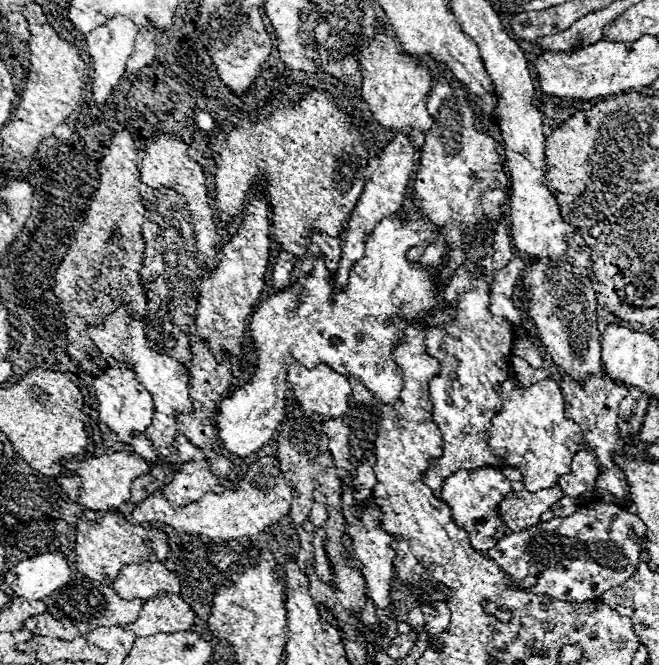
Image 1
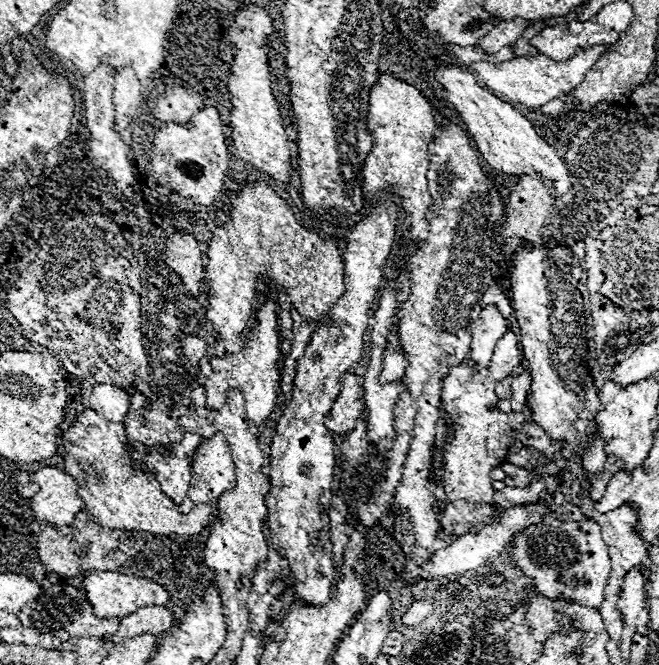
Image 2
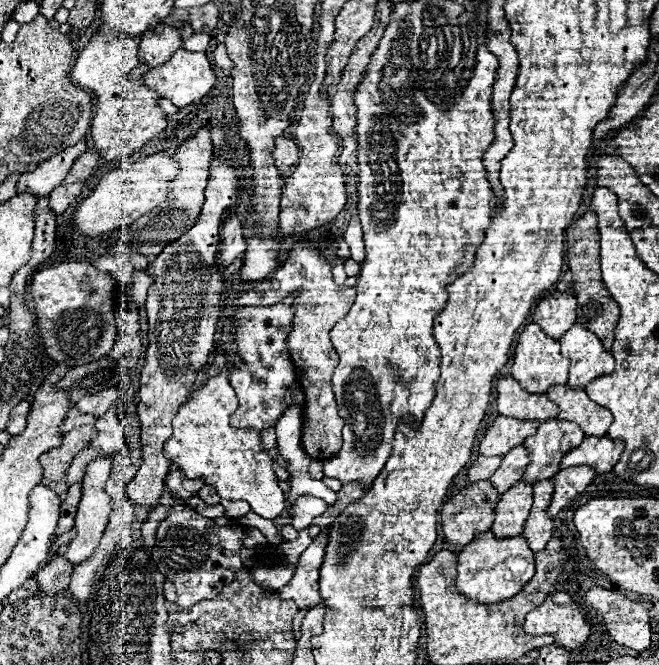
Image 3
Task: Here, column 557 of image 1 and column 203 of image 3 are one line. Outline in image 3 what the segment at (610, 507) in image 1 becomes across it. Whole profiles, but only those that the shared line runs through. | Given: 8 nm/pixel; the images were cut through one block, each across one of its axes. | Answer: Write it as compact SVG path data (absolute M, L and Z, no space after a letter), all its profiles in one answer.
M184 504L170 508L168 518L160 522L156 532L156 546L152 548L152 560L158 572L164 574L164 598L178 602L178 606L188 608L200 600L212 600L226 584L234 582L236 574L242 570L240 546L244 540L246 526L226 524L214 526L210 520L194 512Z

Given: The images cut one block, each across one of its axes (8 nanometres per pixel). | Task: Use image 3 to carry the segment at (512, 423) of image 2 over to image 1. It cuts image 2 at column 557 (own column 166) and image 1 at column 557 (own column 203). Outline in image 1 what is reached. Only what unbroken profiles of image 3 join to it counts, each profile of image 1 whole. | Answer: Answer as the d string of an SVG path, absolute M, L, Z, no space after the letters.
M460 266L446 284L446 300L458 304L458 318L452 324L430 328L426 336L428 354L434 356L442 370L436 378L430 380L430 398L434 404L432 422L442 432L444 438L444 454L430 462L430 468L424 474L424 482L434 492L440 492L446 478L450 478L458 470L472 470L472 468L516 468L524 476L526 490L538 492L552 488L562 474L570 472L570 464L576 452L584 448L582 430L580 426L566 418L564 414L564 394L558 382L551 378L537 382L537 392L520 388L510 372L510 350L514 340L514 326L506 318L490 316L488 312L488 284L486 276L480 268L478 278L470 280L464 266Z

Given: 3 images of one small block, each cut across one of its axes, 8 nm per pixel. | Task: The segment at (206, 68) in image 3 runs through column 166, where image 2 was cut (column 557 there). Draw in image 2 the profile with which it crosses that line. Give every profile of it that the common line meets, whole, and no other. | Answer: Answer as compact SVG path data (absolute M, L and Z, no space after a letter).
M594 46L590 50L580 50L574 56L570 56L564 62L554 62L542 54L530 56L530 58L514 58L508 62L474 62L468 68L476 72L478 82L482 86L490 86L490 90L508 102L520 102L532 108L544 106L554 98L562 98L570 90L574 90L582 80L584 74L596 64L596 60L608 50L608 46Z

